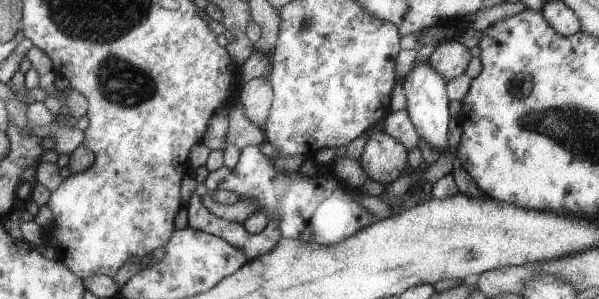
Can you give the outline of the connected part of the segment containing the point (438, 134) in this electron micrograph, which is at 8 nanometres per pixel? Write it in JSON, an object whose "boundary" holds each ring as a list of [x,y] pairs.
{"boundary":[[[429,59],[415,63],[402,81],[407,101],[406,111],[416,126],[417,133],[431,147],[439,149],[440,154],[443,154],[449,145],[451,113],[449,113],[450,101],[447,97],[446,83],[444,75],[439,70],[433,69],[433,65],[429,65]]]}

